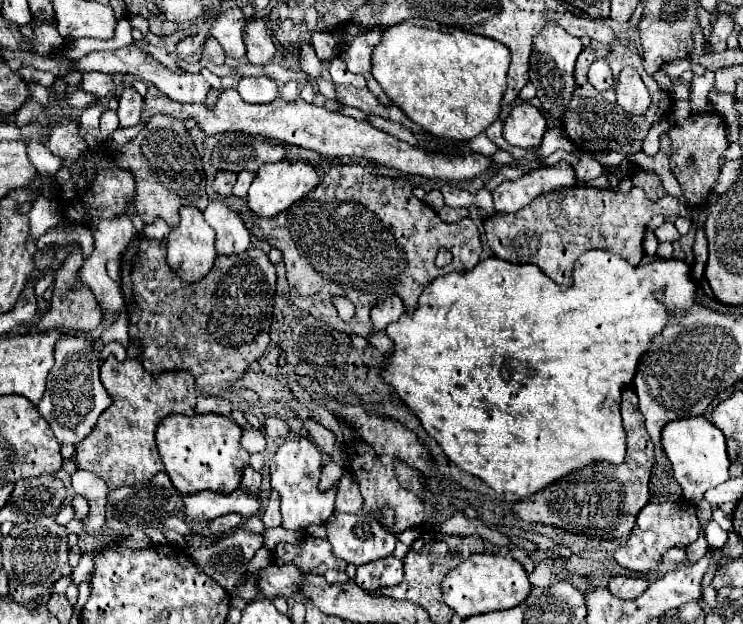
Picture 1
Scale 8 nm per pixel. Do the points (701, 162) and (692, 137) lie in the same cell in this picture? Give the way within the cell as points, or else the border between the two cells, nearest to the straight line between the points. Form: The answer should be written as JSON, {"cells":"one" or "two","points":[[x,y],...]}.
{"cells":"one","points":[[699,150]]}

